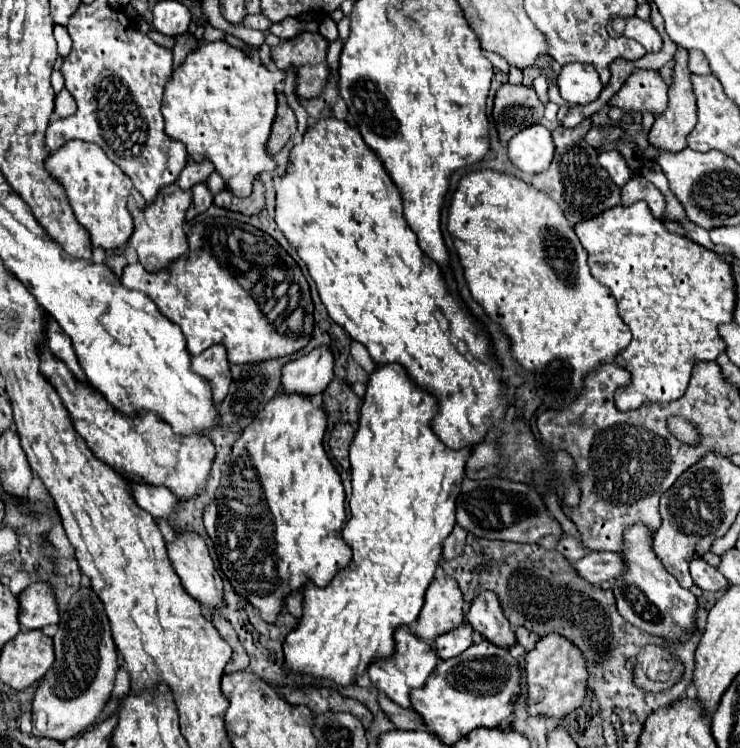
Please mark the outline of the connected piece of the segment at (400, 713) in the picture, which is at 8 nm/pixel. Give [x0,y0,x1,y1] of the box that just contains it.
[378,694,424,730]

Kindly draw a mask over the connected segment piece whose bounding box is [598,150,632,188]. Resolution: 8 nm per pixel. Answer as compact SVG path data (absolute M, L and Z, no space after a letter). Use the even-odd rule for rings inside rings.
M604 150L598 160L600 160L600 166L610 174L610 178L614 180L614 184L618 188L622 188L632 178L632 172L630 172L630 168L628 168L628 164L620 152Z

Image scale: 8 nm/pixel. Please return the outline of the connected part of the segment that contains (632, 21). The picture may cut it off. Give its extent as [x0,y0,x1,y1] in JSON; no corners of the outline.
[608,16,662,54]

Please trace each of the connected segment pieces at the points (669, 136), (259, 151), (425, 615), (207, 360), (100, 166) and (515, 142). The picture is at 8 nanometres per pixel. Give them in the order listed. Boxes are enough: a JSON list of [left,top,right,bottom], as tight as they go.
[[648,46,696,152],[162,40,286,196],[416,578,464,640],[192,344,232,404],[46,140,134,250],[508,124,556,180]]

